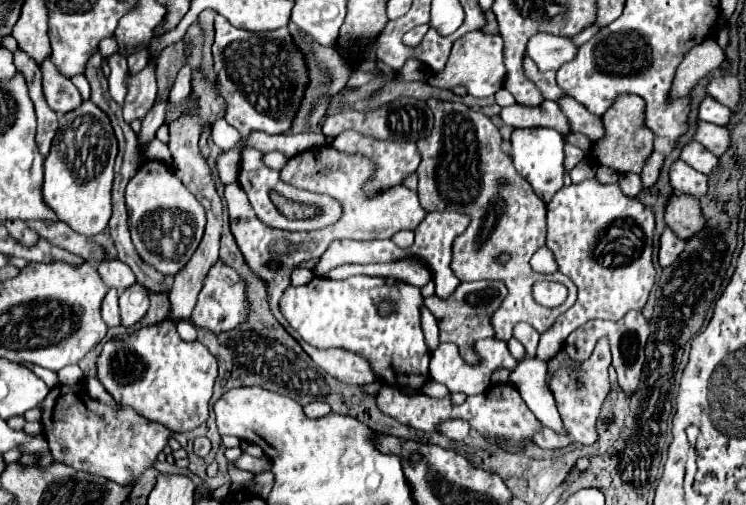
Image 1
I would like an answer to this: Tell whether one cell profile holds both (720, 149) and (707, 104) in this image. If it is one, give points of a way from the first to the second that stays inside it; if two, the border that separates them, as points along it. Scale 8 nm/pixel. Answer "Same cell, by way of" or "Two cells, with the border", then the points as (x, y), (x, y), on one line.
Two cells, with the border (699, 120), (707, 121), (708, 123), (713, 123), (714, 125), (719, 125), (728, 128)

